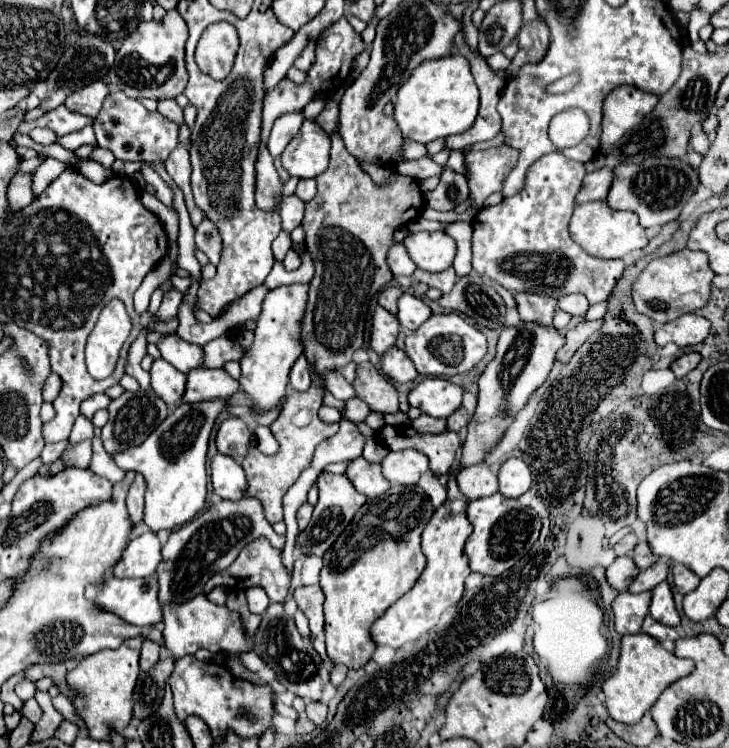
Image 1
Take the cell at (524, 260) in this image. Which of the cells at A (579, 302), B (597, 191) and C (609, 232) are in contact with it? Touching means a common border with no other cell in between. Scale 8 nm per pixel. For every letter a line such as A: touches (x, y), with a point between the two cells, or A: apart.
A: touches (577, 293)
B: touches (579, 189)
C: touches (580, 245)

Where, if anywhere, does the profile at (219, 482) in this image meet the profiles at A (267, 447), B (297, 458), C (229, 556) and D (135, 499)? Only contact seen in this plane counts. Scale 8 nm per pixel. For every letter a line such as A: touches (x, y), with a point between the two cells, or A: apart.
A: apart
B: touches (245, 475)
C: touches (232, 500)
D: apart

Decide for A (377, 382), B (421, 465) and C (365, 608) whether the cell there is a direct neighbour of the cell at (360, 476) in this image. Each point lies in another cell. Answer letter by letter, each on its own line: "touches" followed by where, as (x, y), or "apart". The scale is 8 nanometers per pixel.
A: apart
B: touches (384, 475)
C: touches (379, 495)

